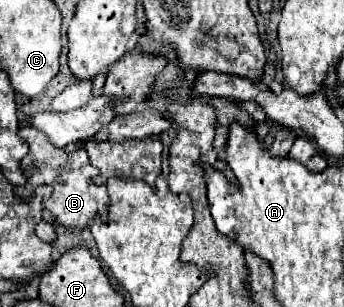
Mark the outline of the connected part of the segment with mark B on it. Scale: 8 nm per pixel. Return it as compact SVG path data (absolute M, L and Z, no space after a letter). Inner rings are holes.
M29 117L22 119L19 124L20 137L26 139L26 143L30 145L28 155L22 159L20 167L22 173L26 175L28 183L26 187L38 187L42 183L50 183L52 185L52 197L44 199L44 207L52 211L52 215L64 223L66 227L72 229L84 229L100 211L102 217L108 217L106 205L108 205L108 191L106 185L96 185L94 177L98 175L98 171L90 165L86 149L80 147L72 153L66 153L60 147L54 147L46 135L42 135L42 131L34 131L34 127L30 127L28 123Z

